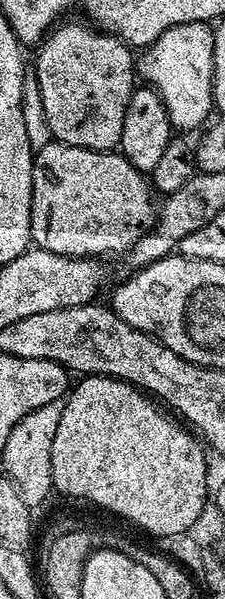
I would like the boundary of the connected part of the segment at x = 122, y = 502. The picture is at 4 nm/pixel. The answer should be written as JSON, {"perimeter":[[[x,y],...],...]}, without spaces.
{"perimeter":[[[86,375],[79,381],[82,382],[79,385],[77,382],[65,398],[60,427],[56,427],[56,439],[53,440],[52,479],[55,490],[66,497],[91,501],[139,525],[157,539],[190,533],[193,525],[201,519],[202,508],[206,505],[207,450],[203,442],[181,420],[169,421],[143,390],[128,381],[105,375]]]}

